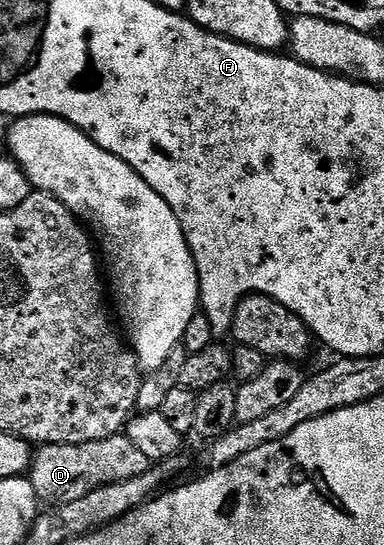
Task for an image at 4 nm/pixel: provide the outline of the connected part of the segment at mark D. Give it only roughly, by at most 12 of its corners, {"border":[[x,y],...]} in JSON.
{"border":[[123,433],[40,446],[30,481],[45,507],[142,476],[149,460]]}

